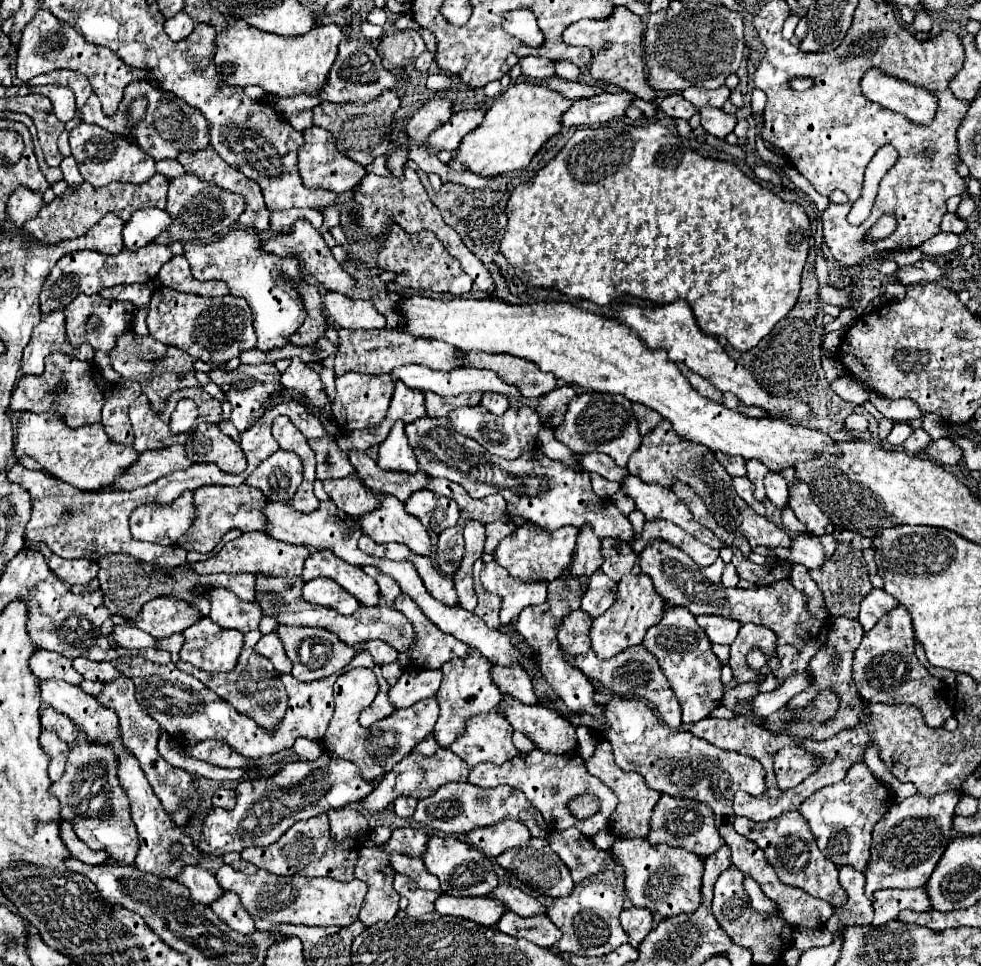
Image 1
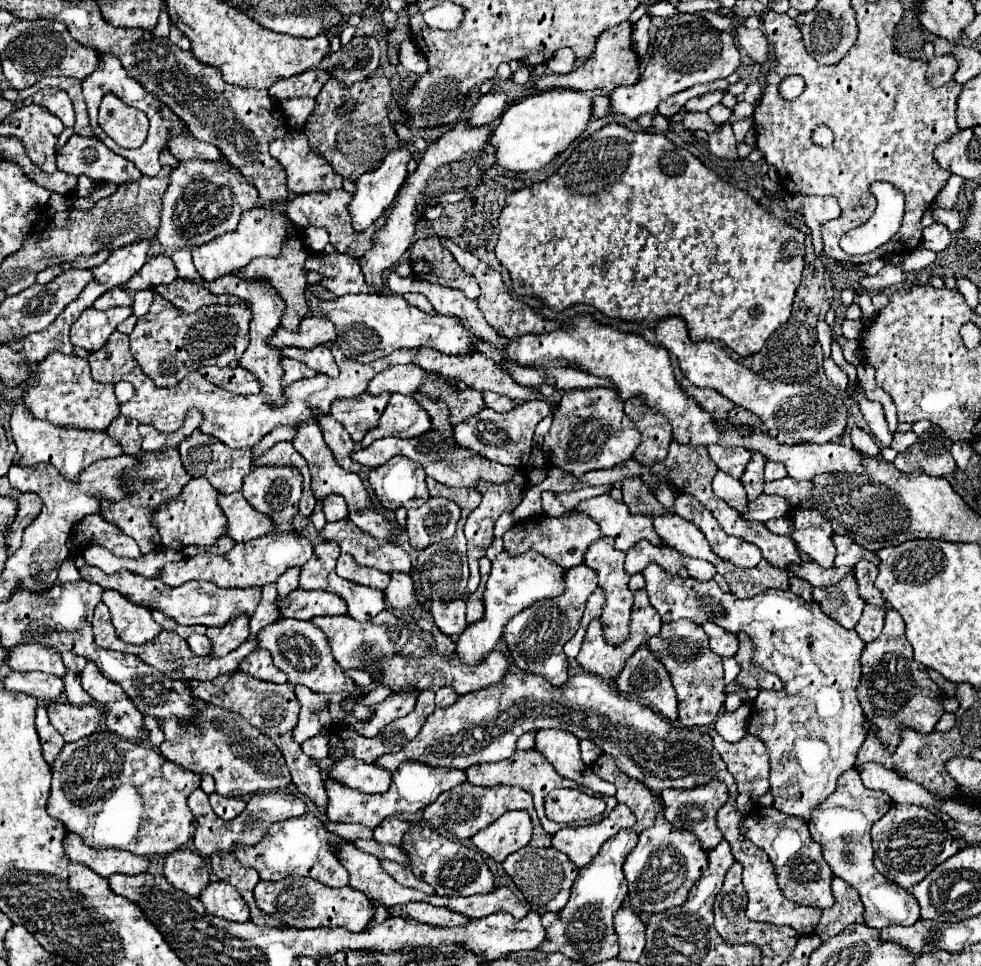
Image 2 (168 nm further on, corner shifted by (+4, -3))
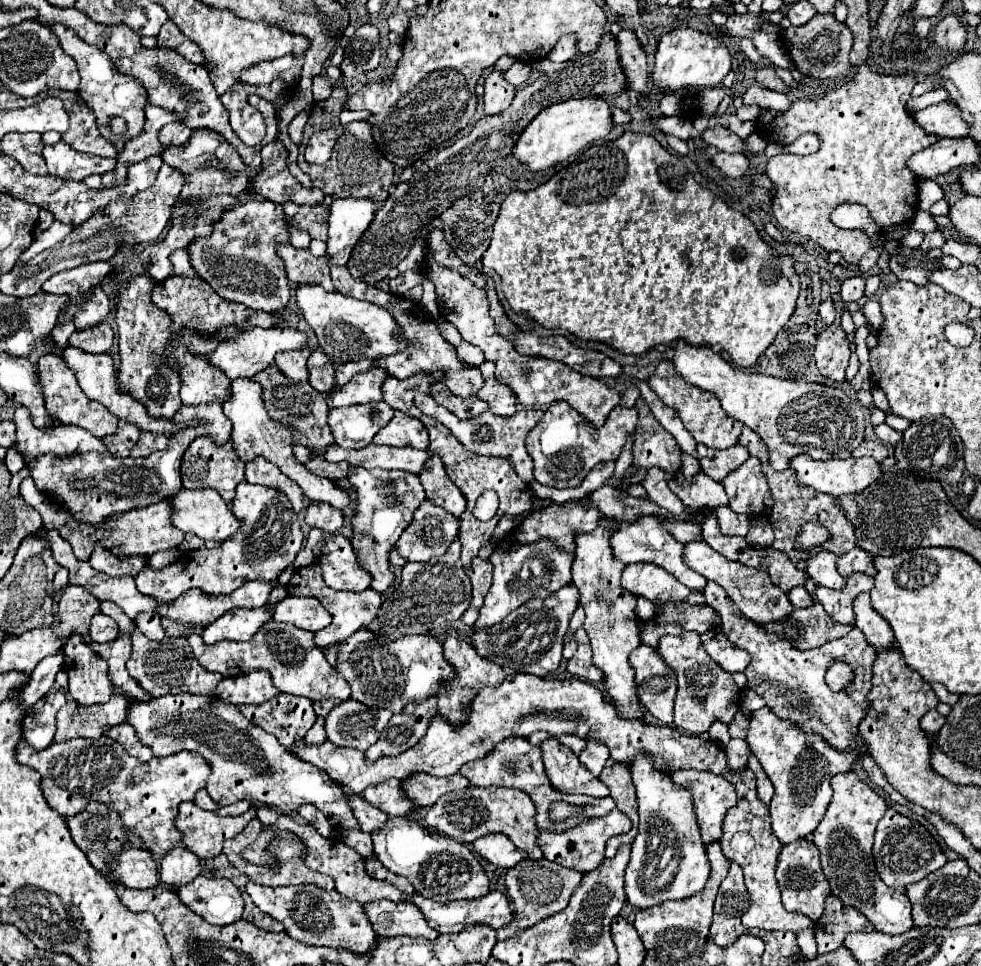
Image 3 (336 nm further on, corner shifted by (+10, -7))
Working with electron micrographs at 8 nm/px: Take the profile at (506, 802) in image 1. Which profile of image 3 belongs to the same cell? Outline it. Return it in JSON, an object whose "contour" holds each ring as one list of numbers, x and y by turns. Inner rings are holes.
{"contour":[[467,786,465,790,447,792,443,794,427,812,425,822,435,832,441,832,461,844,471,844,479,836,485,836,489,832,503,832,507,834,513,844,527,854,527,858,537,860,543,858,543,850,537,844,537,826,535,826,535,808,533,802,525,792,519,792,517,788,501,788,501,786]]}

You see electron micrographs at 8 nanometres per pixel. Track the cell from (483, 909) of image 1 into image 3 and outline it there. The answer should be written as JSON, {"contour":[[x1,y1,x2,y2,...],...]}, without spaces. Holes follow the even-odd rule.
{"contour":[[377,900,365,904,365,912,377,936,423,936,427,940,439,936,439,932,429,928,421,910,411,902,393,904,389,900]]}

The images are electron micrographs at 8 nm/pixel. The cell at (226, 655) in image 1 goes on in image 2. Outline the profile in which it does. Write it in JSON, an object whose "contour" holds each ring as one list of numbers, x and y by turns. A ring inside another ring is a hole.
{"contour":[[237,616,223,628,207,628,207,638,213,642,213,656,227,656,249,638,249,618,251,616]]}

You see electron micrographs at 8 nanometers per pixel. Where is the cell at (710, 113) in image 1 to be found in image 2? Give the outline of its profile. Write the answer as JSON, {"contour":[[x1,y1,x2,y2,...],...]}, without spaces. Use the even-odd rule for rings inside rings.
{"contour":[[725,122,719,132,709,134,709,150,717,158,725,158,725,160,737,160,739,158,737,156,737,140,733,136,729,122]]}

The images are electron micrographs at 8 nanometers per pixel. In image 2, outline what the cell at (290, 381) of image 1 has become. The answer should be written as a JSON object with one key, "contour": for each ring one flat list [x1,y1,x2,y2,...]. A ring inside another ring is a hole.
{"contour":[[281,358,281,366,283,366,283,384,293,384,301,378,309,378,309,376,315,376,315,372,311,368,307,368,305,364,297,362,297,360,291,360,291,358]]}

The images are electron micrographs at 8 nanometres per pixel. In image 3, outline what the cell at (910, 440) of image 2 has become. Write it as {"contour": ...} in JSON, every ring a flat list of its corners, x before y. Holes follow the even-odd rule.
{"contour":[[887,424,877,426,877,428,875,428,875,434,877,434,877,438,879,438,881,442,885,442,885,444,889,444,889,446,895,446,895,444,901,440,901,432,893,430,893,428,887,426]]}

